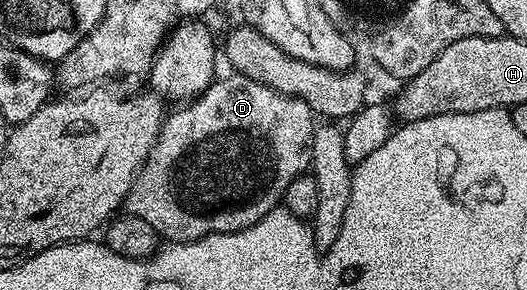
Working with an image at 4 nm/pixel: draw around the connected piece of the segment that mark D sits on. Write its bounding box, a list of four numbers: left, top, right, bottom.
[126,72,317,242]

